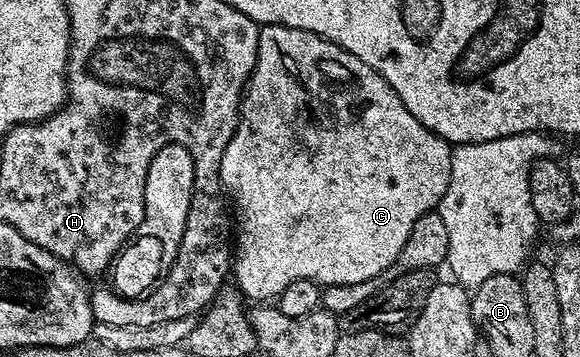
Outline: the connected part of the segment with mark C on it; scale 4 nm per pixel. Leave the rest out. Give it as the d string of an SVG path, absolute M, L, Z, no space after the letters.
M265 24L260 29L258 38L258 54L252 77L248 79L248 87L240 97L240 117L236 123L234 134L222 154L220 163L220 187L226 193L231 207L234 209L234 284L241 293L252 302L268 302L279 297L286 286L295 280L313 280L318 285L353 284L366 282L402 254L402 246L410 238L414 230L414 222L422 218L422 214L433 211L440 199L446 194L446 186L450 186L450 162L453 145L440 136L435 136L398 98L398 94L379 76L362 58L342 50L334 42L314 34L310 30L298 30L281 24Z

